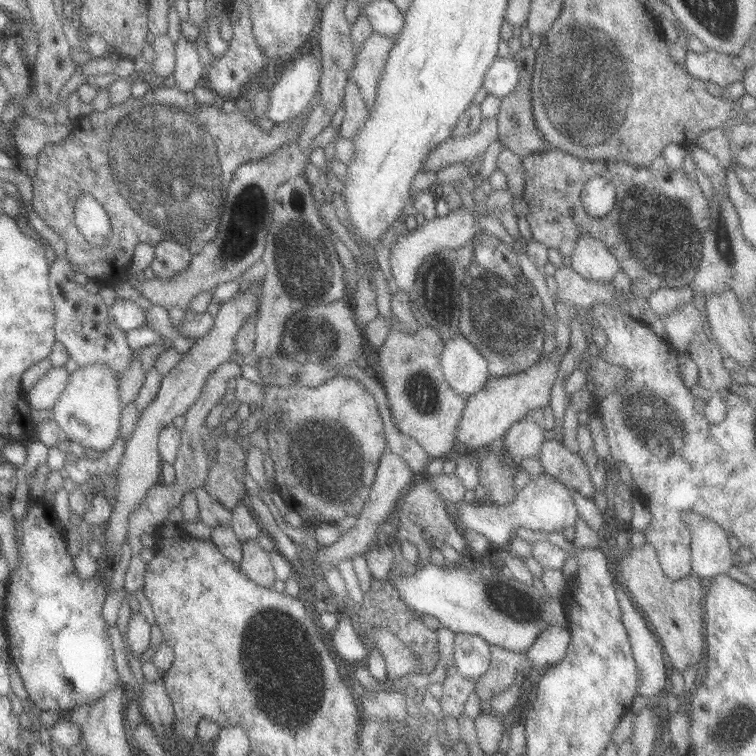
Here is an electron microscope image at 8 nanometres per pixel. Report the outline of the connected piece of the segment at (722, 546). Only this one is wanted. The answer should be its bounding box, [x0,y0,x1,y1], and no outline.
[679,512,733,579]

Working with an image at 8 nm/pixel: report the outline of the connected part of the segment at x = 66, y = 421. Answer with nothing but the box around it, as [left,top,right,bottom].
[51,362,121,452]

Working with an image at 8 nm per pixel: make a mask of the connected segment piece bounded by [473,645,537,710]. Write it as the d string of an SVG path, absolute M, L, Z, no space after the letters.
M491 645L488 649L490 662L487 671L473 681L473 693L479 699L483 710L488 710L487 706L493 695L504 692L515 683L516 674L527 676L529 681L537 674L529 667L525 652L511 652Z

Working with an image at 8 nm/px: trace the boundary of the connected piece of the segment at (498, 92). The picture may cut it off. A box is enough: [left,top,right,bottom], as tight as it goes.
[482,53,519,99]

